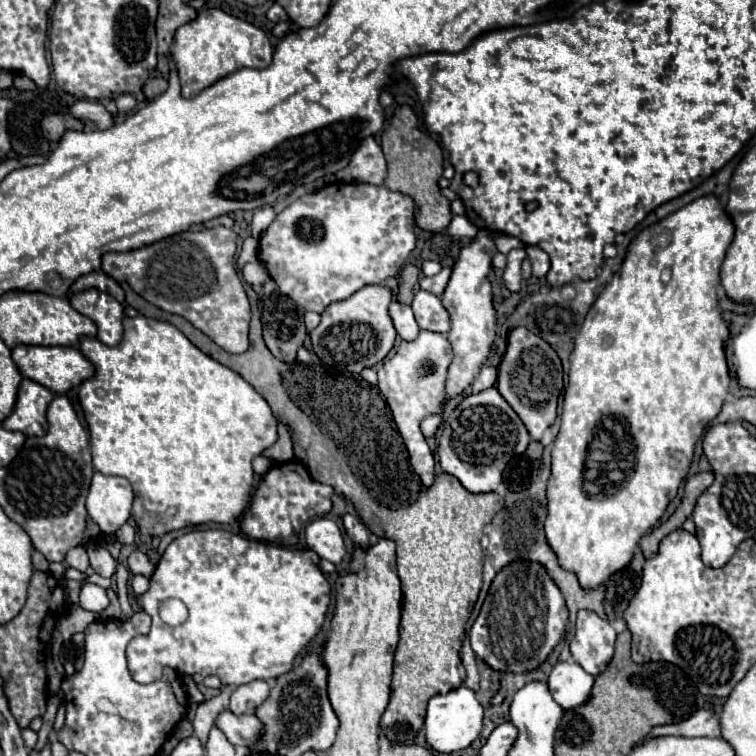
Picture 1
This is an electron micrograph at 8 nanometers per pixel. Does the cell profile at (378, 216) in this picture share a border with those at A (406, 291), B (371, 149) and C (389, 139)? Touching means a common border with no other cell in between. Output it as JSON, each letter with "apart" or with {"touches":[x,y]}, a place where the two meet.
{"A":{"touches":[400,270]},"B":{"touches":[359,182]},"C":{"touches":[406,195]}}

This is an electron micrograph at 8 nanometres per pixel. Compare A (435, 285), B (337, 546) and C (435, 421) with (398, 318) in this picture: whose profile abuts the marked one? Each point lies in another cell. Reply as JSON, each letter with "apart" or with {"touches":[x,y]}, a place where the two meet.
{"A":"apart","B":"apart","C":"apart"}

